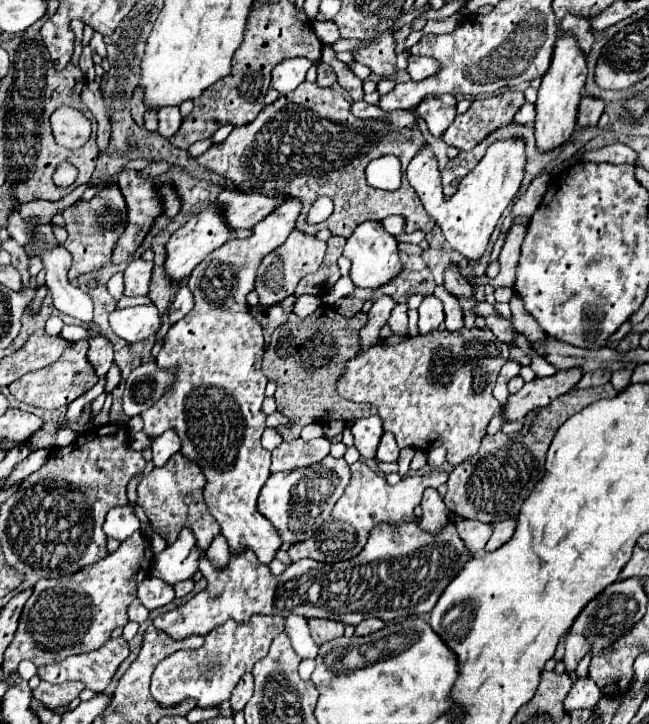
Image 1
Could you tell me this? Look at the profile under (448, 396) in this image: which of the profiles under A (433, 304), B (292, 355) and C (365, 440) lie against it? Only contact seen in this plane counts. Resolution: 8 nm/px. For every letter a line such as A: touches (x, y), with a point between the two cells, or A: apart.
A: touches (429, 331)
B: touches (336, 382)
C: touches (382, 422)

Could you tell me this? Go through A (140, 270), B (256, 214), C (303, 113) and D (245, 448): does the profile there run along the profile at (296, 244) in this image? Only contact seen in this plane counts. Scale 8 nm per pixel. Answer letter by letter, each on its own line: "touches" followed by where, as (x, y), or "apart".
A: apart
B: apart
C: touches (303, 231)
D: touches (266, 255)

